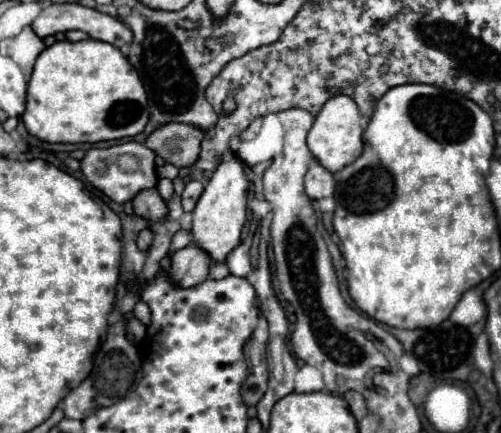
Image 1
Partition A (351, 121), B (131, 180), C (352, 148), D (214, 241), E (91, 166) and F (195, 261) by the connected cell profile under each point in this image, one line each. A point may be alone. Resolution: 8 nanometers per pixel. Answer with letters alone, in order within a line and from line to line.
A C
B E
D
F

